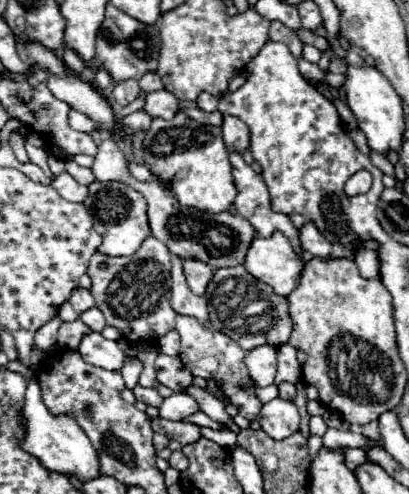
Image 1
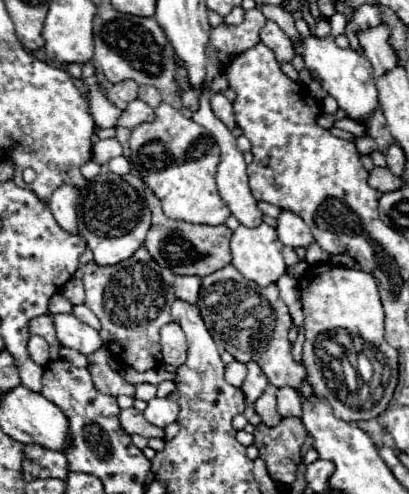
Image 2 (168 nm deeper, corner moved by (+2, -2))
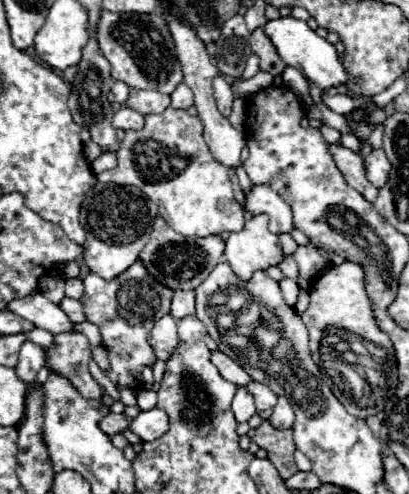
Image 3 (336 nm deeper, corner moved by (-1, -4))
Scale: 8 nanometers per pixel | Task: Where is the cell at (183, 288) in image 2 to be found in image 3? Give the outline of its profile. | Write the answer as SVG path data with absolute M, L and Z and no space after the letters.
M189 290L189 292L175 292L169 314L173 318L177 318L177 320L195 314L195 292L193 290Z

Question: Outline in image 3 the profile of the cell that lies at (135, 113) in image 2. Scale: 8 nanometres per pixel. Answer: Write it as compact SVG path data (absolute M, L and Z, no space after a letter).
M121 106L115 116L113 116L113 128L121 128L121 130L137 130L143 128L143 116L131 108Z

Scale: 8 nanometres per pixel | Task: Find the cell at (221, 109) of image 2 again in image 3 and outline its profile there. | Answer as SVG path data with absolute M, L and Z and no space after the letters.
M223 76L213 78L213 96L217 102L217 108L223 116L231 114L231 104L235 100L235 92L231 90L231 84Z

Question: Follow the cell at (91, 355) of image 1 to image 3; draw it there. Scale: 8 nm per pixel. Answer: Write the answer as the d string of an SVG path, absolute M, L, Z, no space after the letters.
M41 292L23 296L23 298L15 298L7 304L7 308L11 312L15 312L17 316L29 320L31 324L49 330L51 334L71 332L71 326L73 326L73 322L65 316L65 312L61 312L61 308L57 304L53 304L51 300L41 296Z

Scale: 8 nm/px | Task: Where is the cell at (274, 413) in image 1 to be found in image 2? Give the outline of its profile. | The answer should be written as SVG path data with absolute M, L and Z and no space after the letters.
M268 386L268 390L258 398L258 402L254 402L254 408L256 408L258 416L262 418L264 426L272 428L282 422L282 416L276 410L276 388L272 390L272 386Z

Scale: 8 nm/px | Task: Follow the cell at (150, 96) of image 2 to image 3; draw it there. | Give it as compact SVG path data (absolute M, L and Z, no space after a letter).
M131 88L129 98L125 102L125 106L137 110L143 116L147 116L147 114L159 114L169 104L171 104L169 94L163 94L163 92L157 92L157 90L139 90L139 88Z

